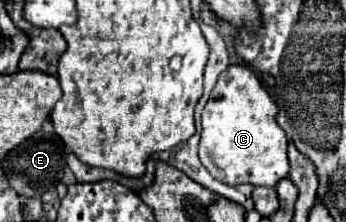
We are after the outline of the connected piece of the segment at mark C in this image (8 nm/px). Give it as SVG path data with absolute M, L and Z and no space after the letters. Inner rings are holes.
M234 64L228 66L212 94L210 100L202 112L202 140L198 146L200 160L204 168L220 182L226 182L230 186L238 184L252 184L252 186L276 186L276 182L284 176L288 176L290 164L288 164L288 138L284 130L276 122L278 116L278 106L270 98L270 94L264 90L256 74L246 66L246 64Z

